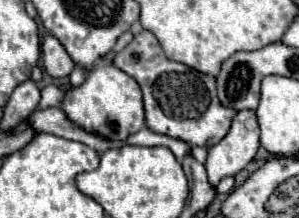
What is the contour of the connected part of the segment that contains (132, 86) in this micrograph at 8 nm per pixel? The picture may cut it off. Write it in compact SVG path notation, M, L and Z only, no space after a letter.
M102 63L94 67L82 85L72 87L62 85L64 99L60 109L64 115L78 127L82 127L88 133L96 133L108 141L124 141L132 133L138 133L138 129L144 127L144 105L142 105L142 91L138 83L126 75L122 69L118 69L112 63Z

